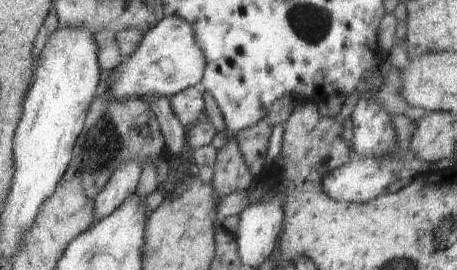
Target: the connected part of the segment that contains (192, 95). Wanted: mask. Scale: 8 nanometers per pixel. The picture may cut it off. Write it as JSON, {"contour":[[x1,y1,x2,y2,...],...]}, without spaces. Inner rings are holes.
{"contour":[[190,87,176,93,170,99,170,106,181,125,191,126,205,117,204,100,200,87]]}

